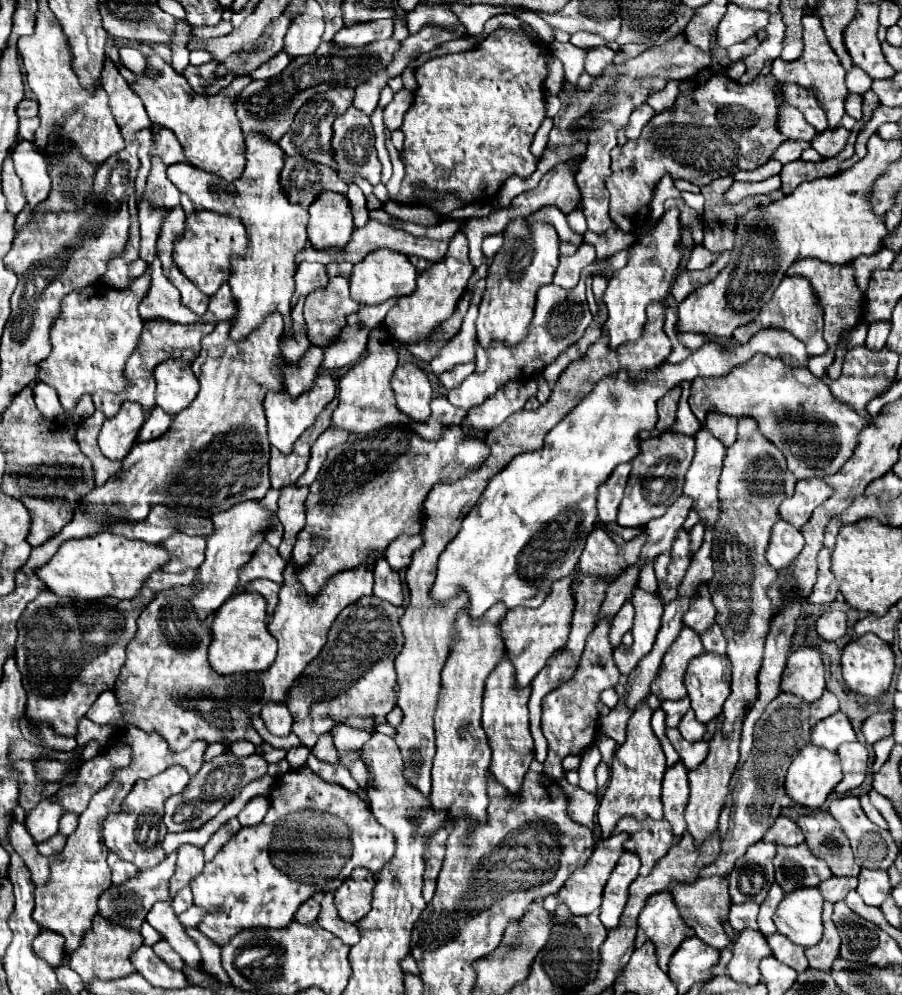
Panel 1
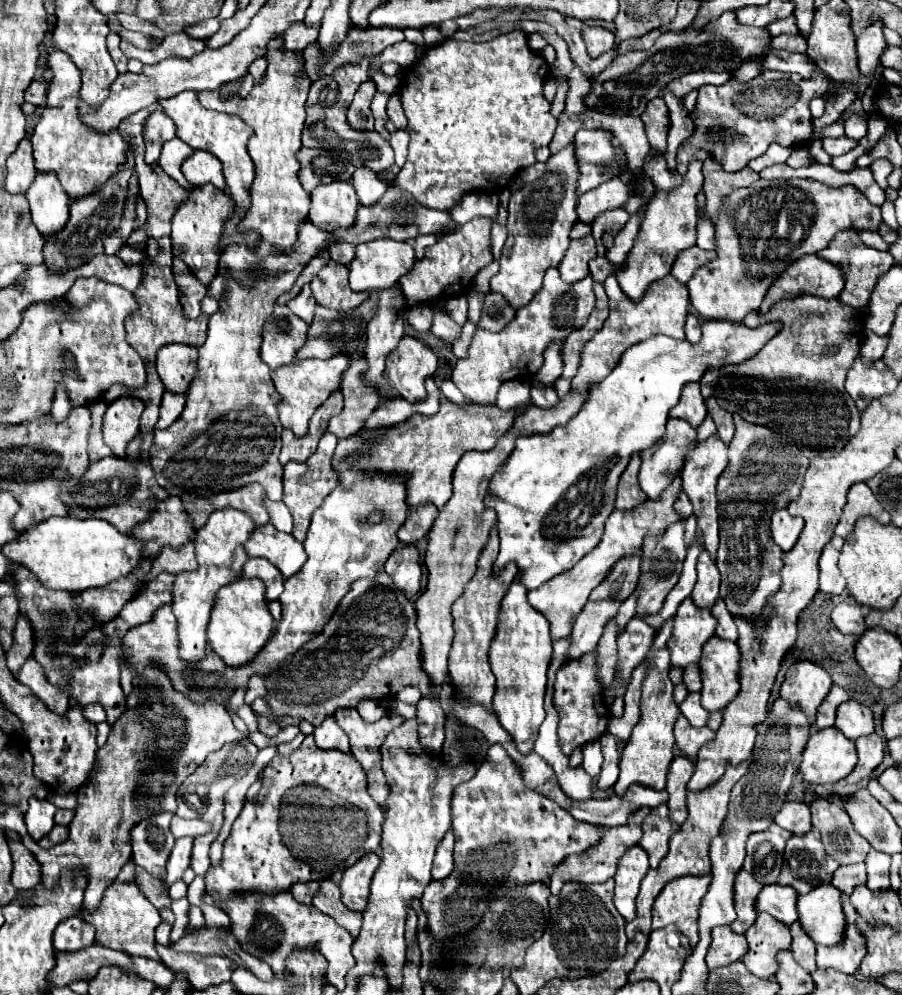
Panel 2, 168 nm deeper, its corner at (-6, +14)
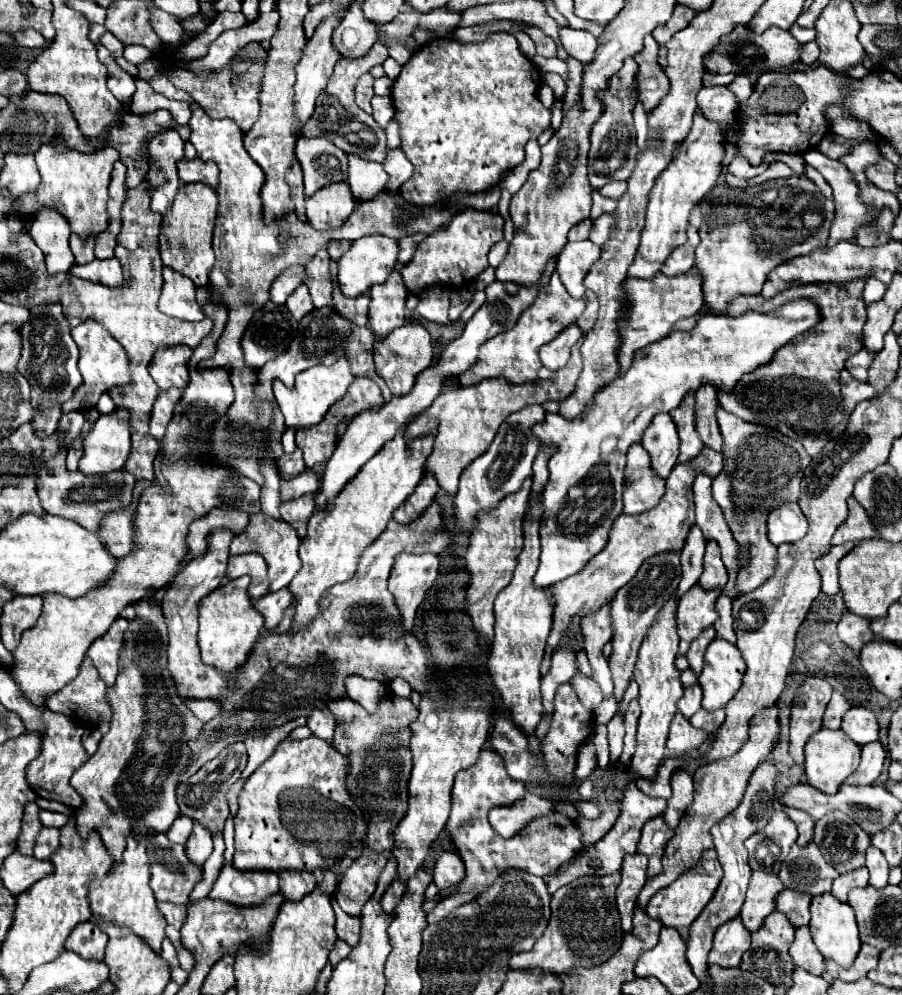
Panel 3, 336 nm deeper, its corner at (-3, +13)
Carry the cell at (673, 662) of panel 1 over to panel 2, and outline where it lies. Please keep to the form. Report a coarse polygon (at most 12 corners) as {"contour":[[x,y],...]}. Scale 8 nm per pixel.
{"contour":[[688,596],[668,640],[672,666],[698,662],[716,618]]}

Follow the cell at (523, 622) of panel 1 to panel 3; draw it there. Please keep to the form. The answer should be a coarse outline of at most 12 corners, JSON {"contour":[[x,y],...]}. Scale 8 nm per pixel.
{"contour":[[723,455],[677,463],[657,507],[613,521],[585,571],[547,587],[555,649],[647,557],[683,549],[697,473]]}

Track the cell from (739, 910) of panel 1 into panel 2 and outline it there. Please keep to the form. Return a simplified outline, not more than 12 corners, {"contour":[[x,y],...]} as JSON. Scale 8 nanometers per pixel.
{"contour":[[768,884],[758,912],[790,926],[798,920],[798,894],[790,886]]}

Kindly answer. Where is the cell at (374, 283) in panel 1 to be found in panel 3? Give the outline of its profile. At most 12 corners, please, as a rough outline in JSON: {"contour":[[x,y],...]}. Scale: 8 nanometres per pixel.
{"contour":[[369,235],[339,261],[347,297],[385,283],[399,263],[399,243]]}

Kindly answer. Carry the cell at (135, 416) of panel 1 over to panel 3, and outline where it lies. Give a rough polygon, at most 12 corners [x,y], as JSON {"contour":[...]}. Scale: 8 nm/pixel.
{"contour":[[129,411],[97,419],[79,471],[103,475],[131,455]]}

